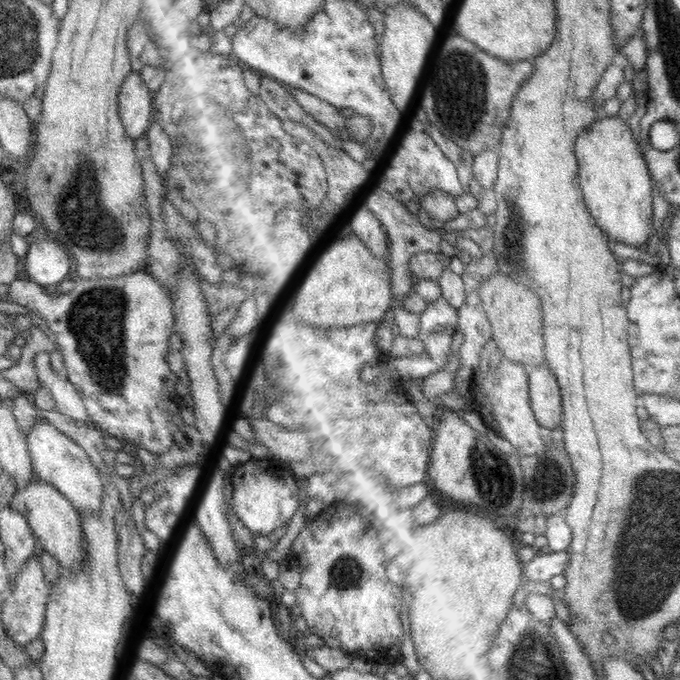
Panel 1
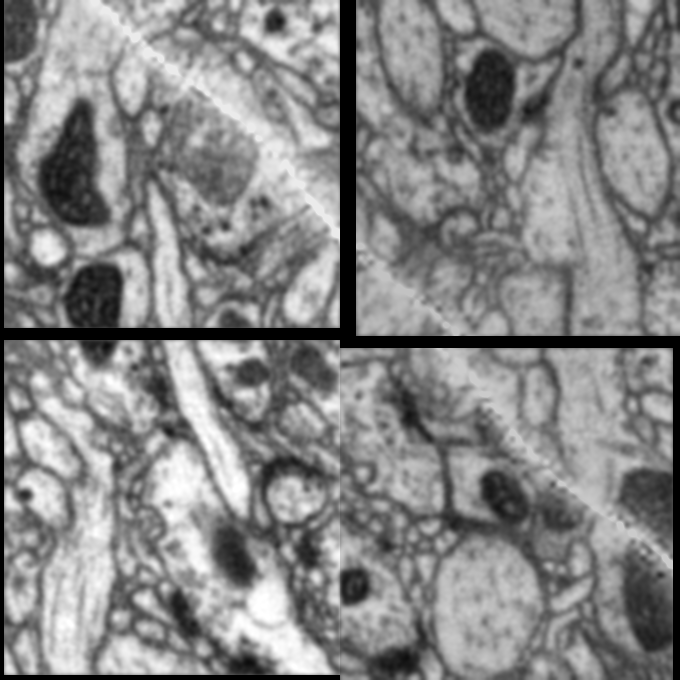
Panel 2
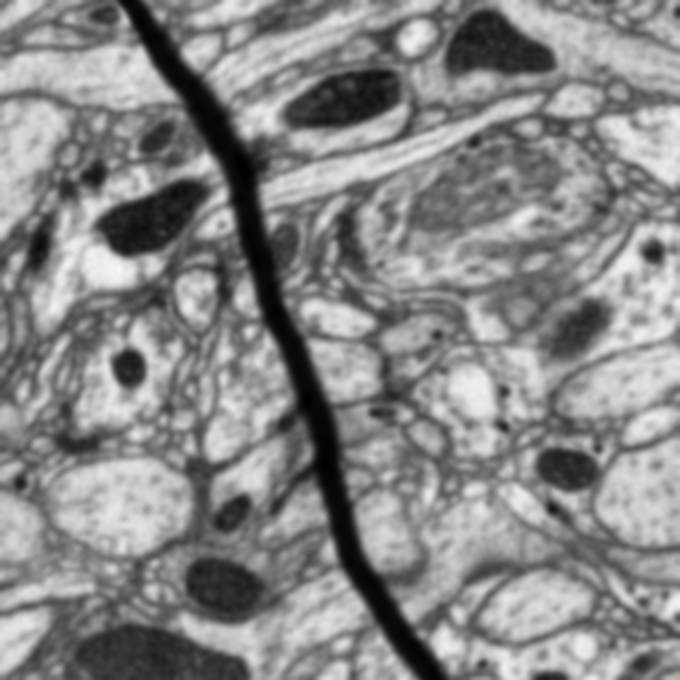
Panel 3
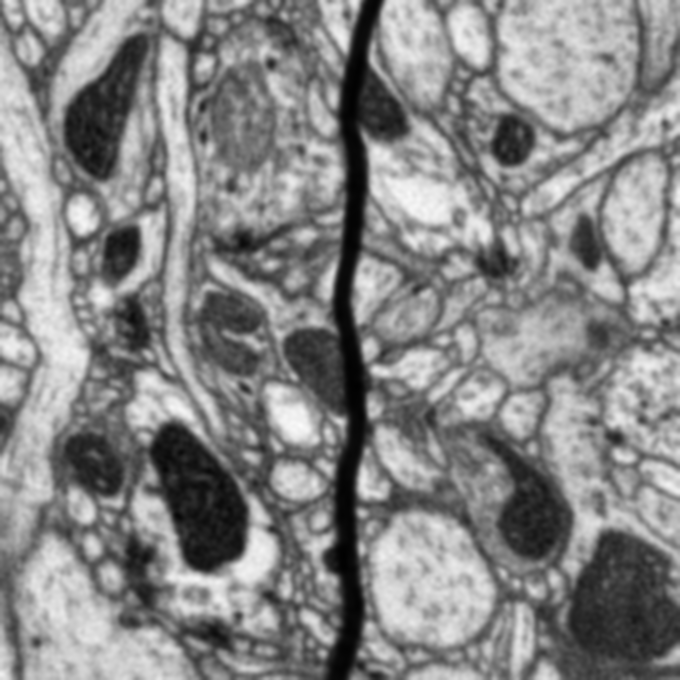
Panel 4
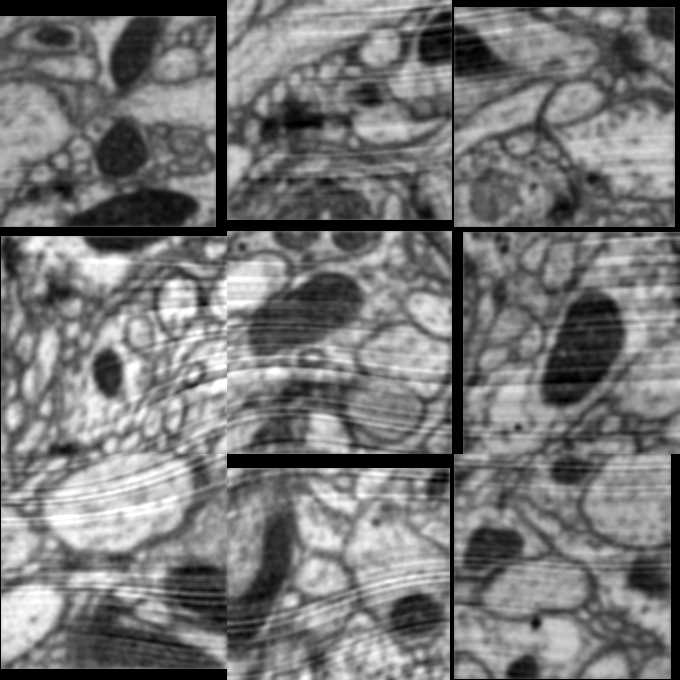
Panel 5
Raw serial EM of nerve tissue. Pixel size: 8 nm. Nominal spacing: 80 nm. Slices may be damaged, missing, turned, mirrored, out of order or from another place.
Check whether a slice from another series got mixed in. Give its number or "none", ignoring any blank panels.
none

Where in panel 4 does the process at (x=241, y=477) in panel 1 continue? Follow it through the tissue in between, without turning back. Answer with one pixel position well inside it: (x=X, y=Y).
(x=290, y=479)

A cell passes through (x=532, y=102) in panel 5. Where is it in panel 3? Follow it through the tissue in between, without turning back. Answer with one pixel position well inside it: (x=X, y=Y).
(x=332, y=176)

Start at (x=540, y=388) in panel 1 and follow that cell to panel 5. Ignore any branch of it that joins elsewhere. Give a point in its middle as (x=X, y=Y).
(x=319, y=577)

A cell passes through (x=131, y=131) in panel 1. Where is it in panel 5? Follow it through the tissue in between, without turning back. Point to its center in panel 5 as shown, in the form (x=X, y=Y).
(x=571, y=101)

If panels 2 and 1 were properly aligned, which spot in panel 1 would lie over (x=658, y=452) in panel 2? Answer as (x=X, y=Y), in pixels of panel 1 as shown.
(x=666, y=451)

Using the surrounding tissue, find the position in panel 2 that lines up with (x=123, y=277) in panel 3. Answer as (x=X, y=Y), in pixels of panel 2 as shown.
(x=279, y=578)

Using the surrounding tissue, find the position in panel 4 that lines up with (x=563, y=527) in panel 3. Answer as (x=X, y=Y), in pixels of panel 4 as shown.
(x=571, y=167)

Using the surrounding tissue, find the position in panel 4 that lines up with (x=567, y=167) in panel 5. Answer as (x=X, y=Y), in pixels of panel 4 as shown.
(x=247, y=20)

